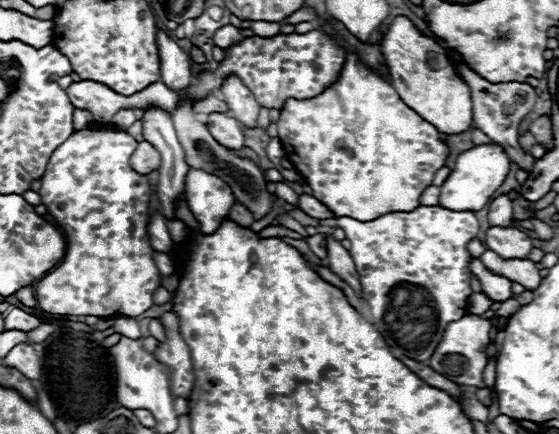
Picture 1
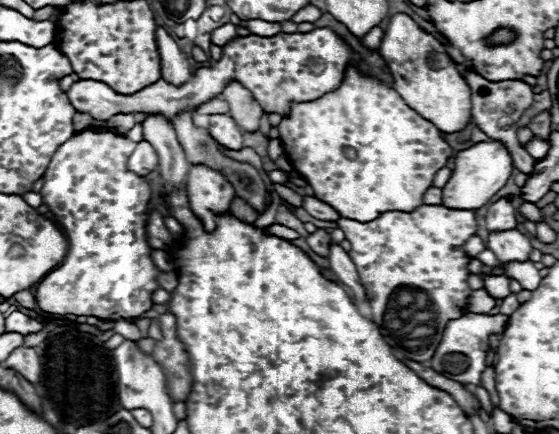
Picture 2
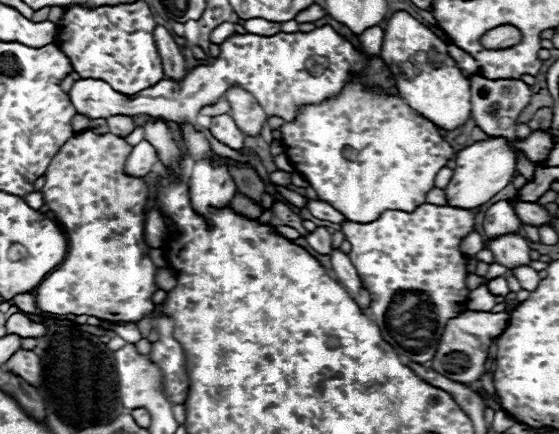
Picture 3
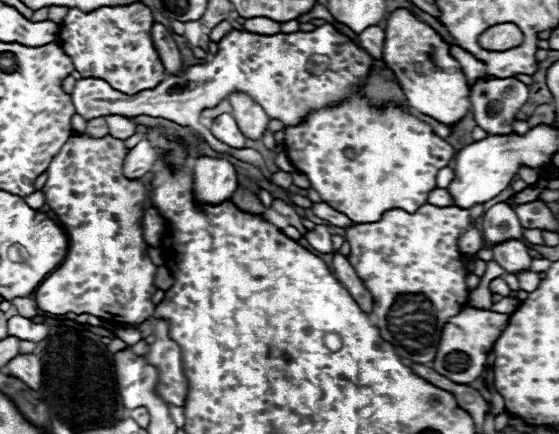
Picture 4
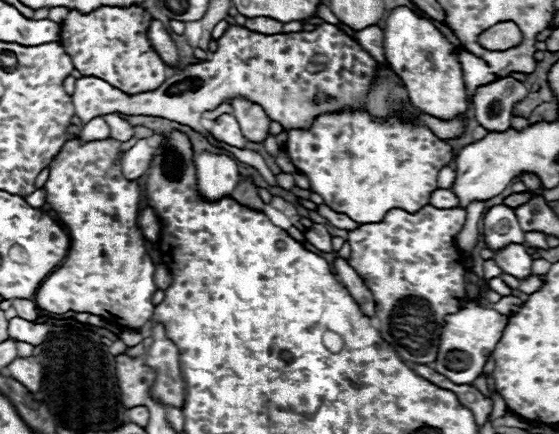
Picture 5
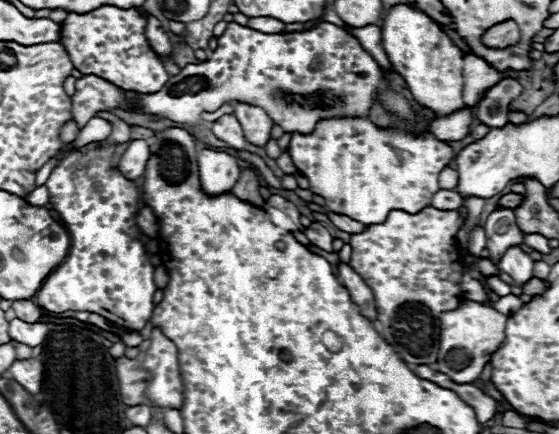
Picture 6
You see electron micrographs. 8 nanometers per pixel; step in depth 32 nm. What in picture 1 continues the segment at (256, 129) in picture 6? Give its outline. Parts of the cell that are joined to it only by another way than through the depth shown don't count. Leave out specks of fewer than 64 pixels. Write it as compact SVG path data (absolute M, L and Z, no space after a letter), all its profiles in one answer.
M230 74L222 82L222 92L224 92L224 102L234 112L234 118L242 126L256 126L260 104L236 74Z

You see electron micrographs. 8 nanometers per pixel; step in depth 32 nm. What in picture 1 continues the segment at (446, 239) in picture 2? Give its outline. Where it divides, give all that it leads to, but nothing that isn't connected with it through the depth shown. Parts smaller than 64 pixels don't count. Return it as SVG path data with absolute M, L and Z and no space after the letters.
M418 206L412 212L392 212L384 214L370 222L360 222L348 216L336 220L346 232L346 238L352 242L350 254L360 274L362 298L370 306L372 324L380 330L386 344L402 356L416 358L424 362L432 356L442 334L450 322L460 320L468 314L470 290L470 262L472 254L468 252L468 242L478 236L478 220L474 212L452 212L440 206Z

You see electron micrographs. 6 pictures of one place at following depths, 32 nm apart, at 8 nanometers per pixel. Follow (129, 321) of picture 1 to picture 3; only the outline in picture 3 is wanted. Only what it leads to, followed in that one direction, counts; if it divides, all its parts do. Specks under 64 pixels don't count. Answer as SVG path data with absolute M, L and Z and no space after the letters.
M118 322L118 324L114 326L114 332L116 332L118 336L122 336L126 342L132 342L132 344L136 344L136 342L142 338L138 326L132 324L132 322Z

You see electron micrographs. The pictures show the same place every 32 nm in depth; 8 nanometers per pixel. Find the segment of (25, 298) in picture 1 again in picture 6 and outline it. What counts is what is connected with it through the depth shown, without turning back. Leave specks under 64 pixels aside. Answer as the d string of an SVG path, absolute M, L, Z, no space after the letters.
M14 300L12 308L16 310L16 316L24 322L36 322L42 316L40 306L34 300Z

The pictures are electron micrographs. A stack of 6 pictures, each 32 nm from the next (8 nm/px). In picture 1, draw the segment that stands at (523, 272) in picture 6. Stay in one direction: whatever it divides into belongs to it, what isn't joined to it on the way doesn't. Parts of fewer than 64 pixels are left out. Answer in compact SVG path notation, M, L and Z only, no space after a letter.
M490 226L486 230L486 248L494 250L502 258L526 258L534 246L532 238L518 228Z

